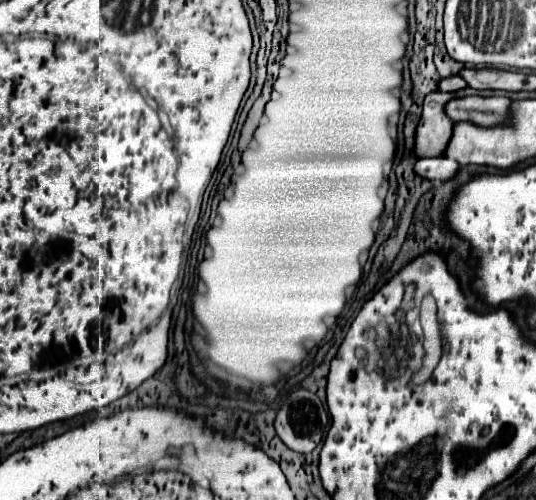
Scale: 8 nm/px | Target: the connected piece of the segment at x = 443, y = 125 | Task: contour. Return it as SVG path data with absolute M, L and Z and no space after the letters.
M463 88L459 92L429 92L423 100L423 112L415 130L415 154L419 158L423 156L441 156L449 138L451 138L451 126L453 120L449 120L443 112L445 102L451 98L467 96L467 94L481 94L471 88Z

